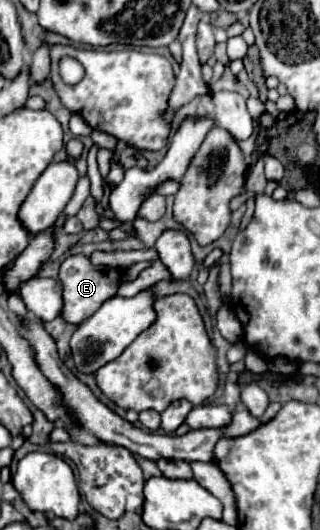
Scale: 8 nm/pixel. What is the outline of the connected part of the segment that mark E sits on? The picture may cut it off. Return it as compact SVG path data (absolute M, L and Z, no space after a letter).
M71 255L61 263L59 281L63 283L63 301L65 301L61 317L65 321L79 325L87 317L91 317L109 297L113 297L119 291L119 287L129 281L129 277L127 277L127 273L119 271L117 267L103 267L103 265L95 267L89 257Z

